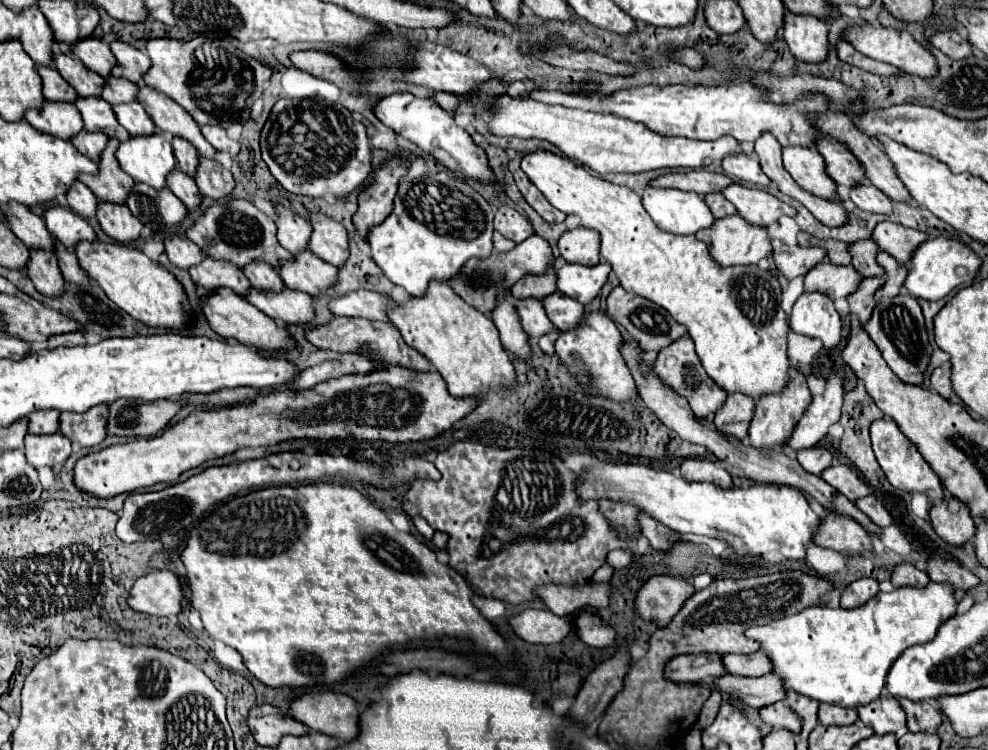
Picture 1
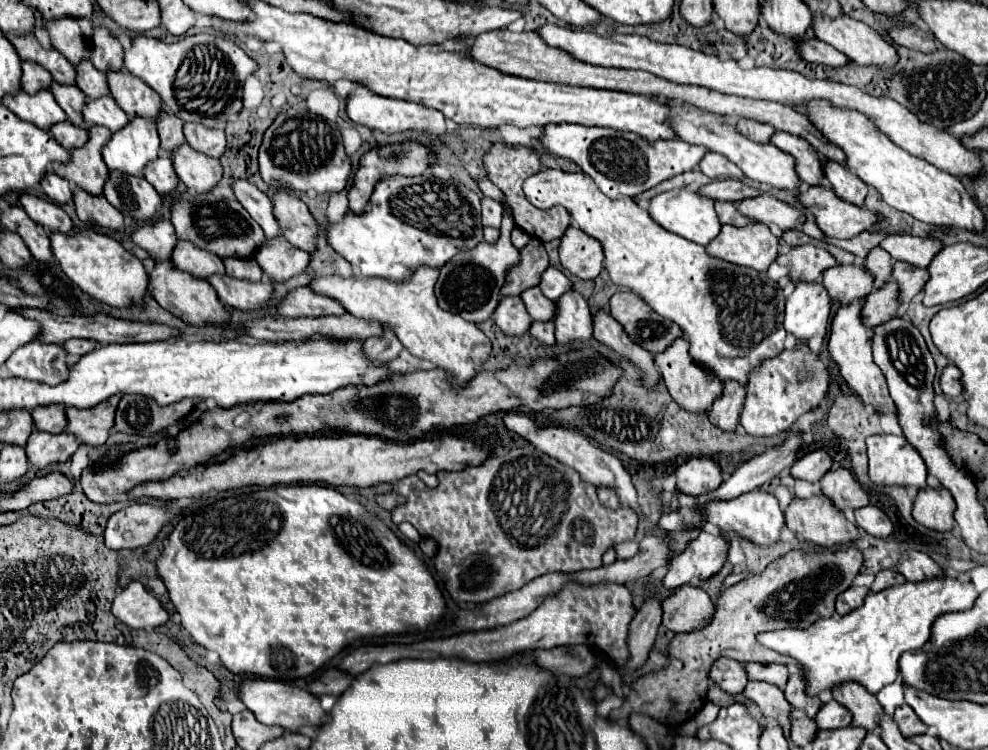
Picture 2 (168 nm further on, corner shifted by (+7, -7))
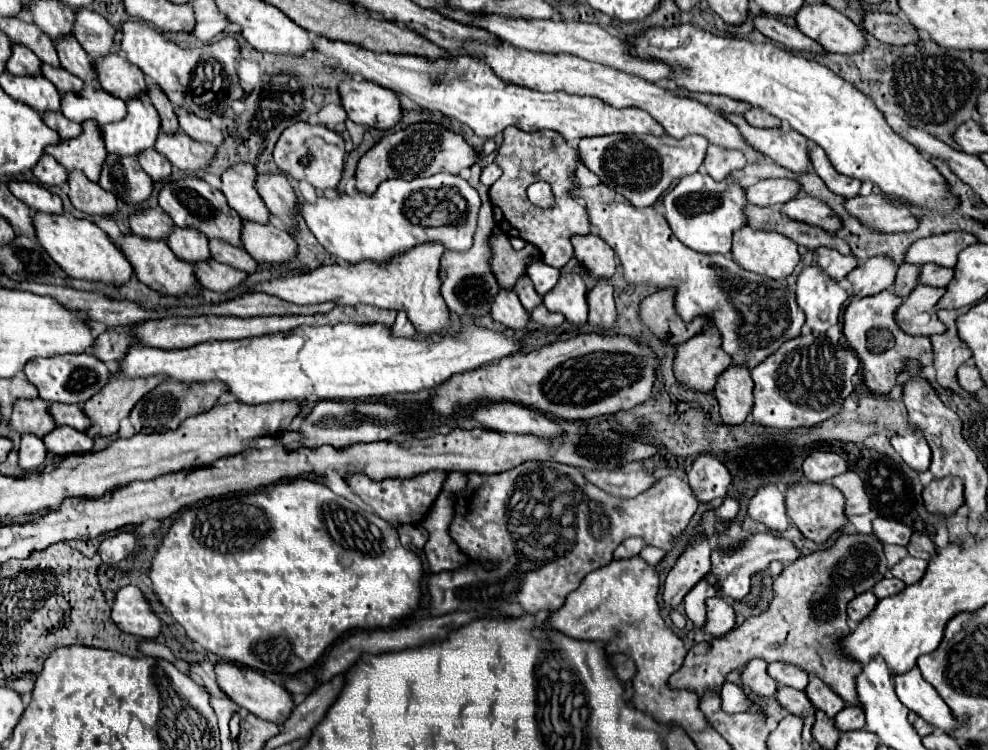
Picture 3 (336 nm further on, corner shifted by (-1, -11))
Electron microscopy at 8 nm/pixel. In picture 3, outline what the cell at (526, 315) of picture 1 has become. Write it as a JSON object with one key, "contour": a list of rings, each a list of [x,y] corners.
{"contour":[[[501,288],[495,296],[491,306],[491,316],[495,322],[501,322],[509,328],[525,328],[529,320],[525,308],[519,304],[515,290],[505,290],[505,288]]]}

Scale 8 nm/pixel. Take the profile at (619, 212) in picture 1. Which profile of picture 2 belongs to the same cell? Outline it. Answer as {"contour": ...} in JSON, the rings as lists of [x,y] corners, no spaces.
{"contour":[[[543,168],[537,174],[529,176],[523,184],[527,200],[537,208],[553,208],[563,206],[571,214],[571,218],[579,224],[579,228],[601,242],[605,254],[605,268],[613,284],[623,286],[637,296],[643,296],[647,304],[663,318],[679,324],[683,336],[689,340],[691,358],[703,366],[703,370],[717,376],[721,382],[733,380],[745,386],[749,374],[763,364],[767,358],[779,356],[785,344],[785,328],[783,328],[783,310],[785,298],[777,282],[769,280],[765,272],[757,272],[753,268],[735,266],[719,258],[711,258],[705,254],[705,248],[667,232],[651,216],[639,208],[631,198],[609,198],[605,196],[591,176],[583,172],[563,172],[559,168]]]}

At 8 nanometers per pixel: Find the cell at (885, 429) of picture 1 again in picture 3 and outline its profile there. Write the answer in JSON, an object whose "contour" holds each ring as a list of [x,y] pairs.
{"contour":[[[909,432],[903,436],[893,436],[891,446],[899,452],[899,456],[917,472],[927,470],[931,464],[931,448],[919,432]]]}

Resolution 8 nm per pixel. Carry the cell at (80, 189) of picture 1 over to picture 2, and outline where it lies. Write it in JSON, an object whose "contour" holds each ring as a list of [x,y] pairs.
{"contour":[[[47,174],[41,182],[45,194],[55,202],[55,204],[67,204],[73,200],[73,190],[71,190],[71,184],[63,178],[59,178],[57,174]]]}

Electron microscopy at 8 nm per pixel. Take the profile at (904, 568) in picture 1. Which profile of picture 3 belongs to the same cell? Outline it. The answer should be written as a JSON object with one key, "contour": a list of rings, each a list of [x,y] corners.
{"contour":[[[887,576],[887,578],[883,578],[881,582],[877,582],[877,584],[873,586],[873,594],[881,600],[881,598],[885,598],[885,596],[893,596],[893,594],[901,592],[903,588],[905,588],[905,584],[903,584],[901,580],[897,580],[897,578],[893,578],[893,576]]]}

